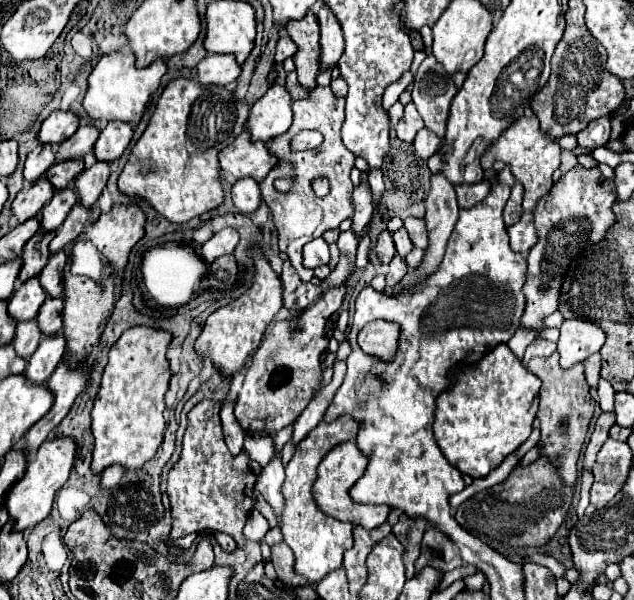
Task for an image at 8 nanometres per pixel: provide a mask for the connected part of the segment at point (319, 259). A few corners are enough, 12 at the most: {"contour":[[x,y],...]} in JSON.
{"contour":[[323,238],[303,246],[303,264],[317,268],[329,262],[329,246]]}

